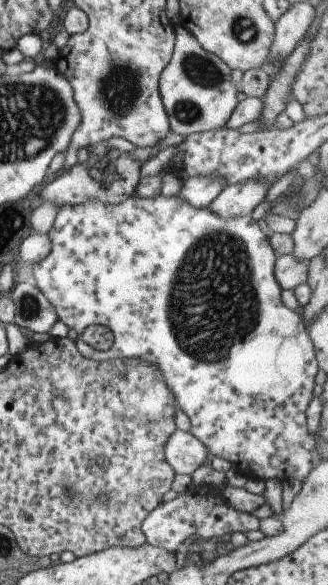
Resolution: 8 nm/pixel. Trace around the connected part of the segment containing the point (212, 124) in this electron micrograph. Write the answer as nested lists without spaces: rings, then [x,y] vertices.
[[[177,23],[174,30],[173,55],[159,77],[159,93],[168,115],[171,133],[189,137],[209,129],[223,128],[240,102],[237,99],[239,86],[231,78],[232,69],[220,57],[203,49],[181,23]]]

